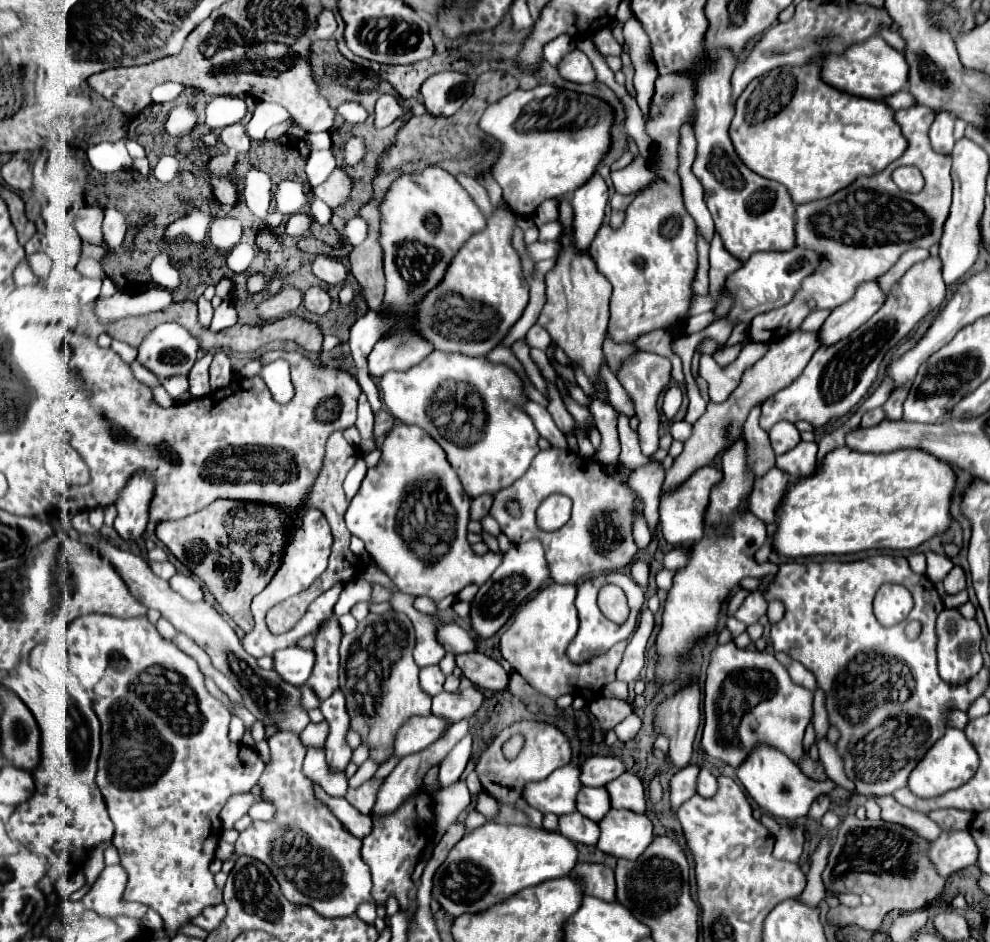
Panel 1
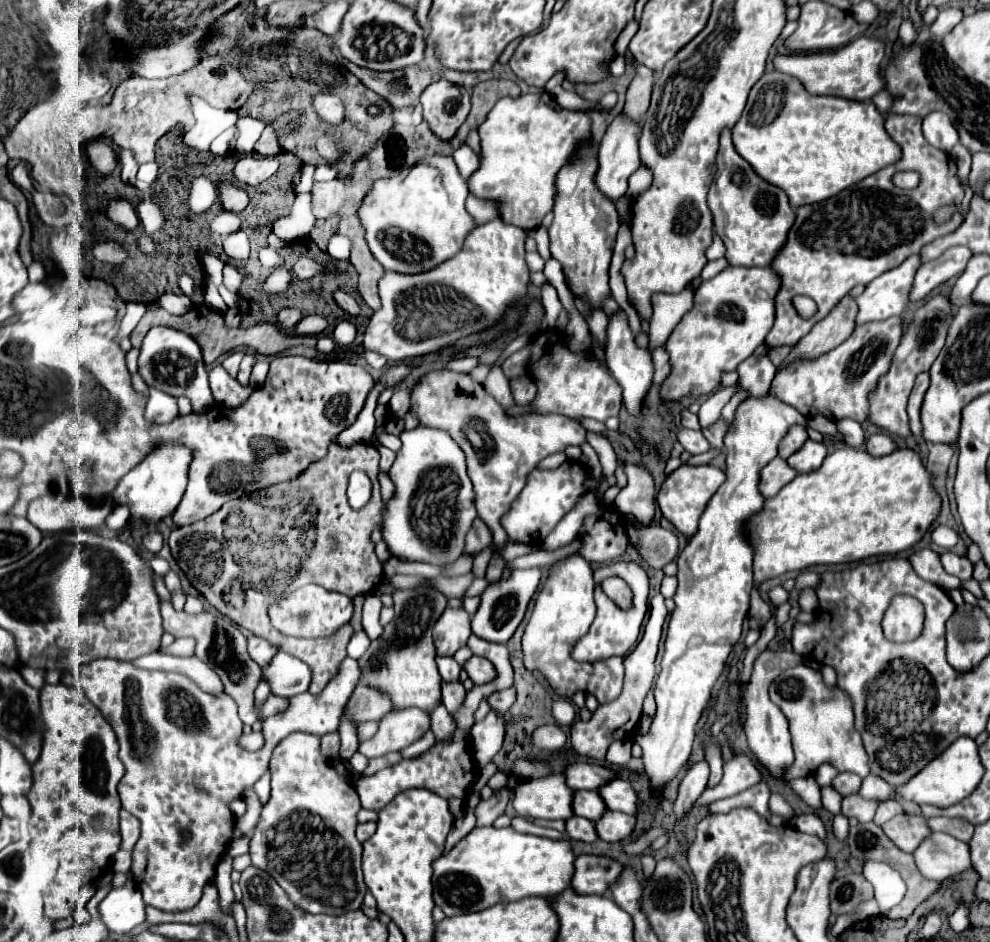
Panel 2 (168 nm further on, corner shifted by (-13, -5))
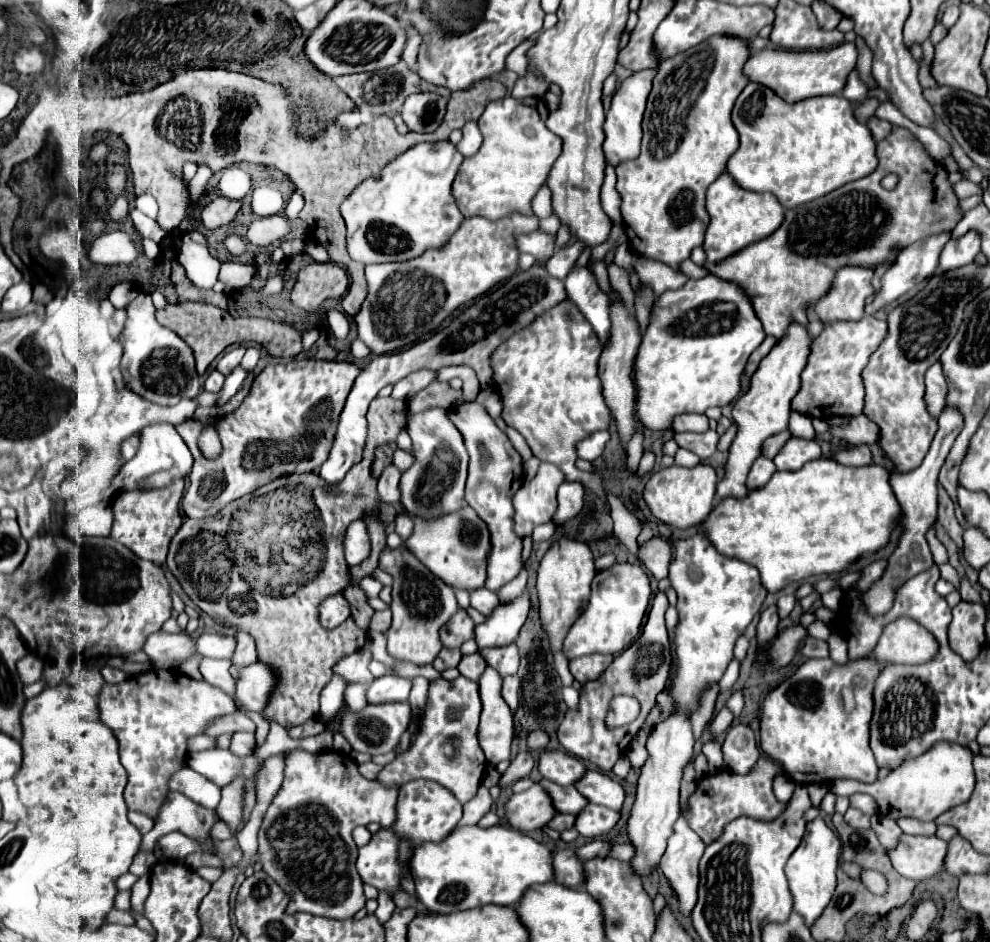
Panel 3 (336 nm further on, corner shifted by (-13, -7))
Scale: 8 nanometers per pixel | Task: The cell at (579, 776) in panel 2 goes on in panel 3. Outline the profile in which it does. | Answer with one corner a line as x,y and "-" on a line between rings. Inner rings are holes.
546,749
540,755
538,771
542,777
546,777
558,785
572,785
574,781
578,781
584,775
586,767
582,765
582,761
578,761
576,757
570,757
564,751

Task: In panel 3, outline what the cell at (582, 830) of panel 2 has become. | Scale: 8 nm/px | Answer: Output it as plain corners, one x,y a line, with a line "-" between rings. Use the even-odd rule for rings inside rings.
556,813
550,821
548,821
548,825
546,827
550,827
550,829
556,829
556,831
564,831
564,829
570,829
570,827
574,827
574,815
564,815
564,813

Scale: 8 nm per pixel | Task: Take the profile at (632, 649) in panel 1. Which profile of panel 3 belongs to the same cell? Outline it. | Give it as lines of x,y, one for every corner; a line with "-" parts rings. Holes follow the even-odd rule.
660,591
654,597
652,609
648,613
646,625
642,629
642,635
638,637
638,641
634,641
622,655
614,657
612,665
606,669
606,673
602,673
602,677
598,677
596,681
588,681
582,685
582,693
580,693
580,703
576,709
568,709
564,721
558,727
558,741
562,743
562,747
600,767
602,771
612,771
614,763
624,755
628,743
634,739
634,735
642,729
646,717
650,715
654,703
656,703
656,695
668,687
670,677
672,677
672,655
670,655
670,637
664,625
664,613
668,609
668,599
666,595
-
618,693
624,695
632,695
640,701
642,705
642,713
640,717
626,725
626,727
616,727
616,729
606,729
604,725
604,717
608,713
608,705
610,699

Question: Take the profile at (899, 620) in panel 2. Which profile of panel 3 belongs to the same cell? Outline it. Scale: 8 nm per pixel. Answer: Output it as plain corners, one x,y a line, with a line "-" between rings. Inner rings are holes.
904,617
900,621
890,623
876,649
870,657
848,661
846,665
838,665
832,659
808,659
798,671
788,677
784,683
780,683
774,691
770,691
764,698
762,715
760,718
760,747
768,757
778,761
784,769
784,773
794,779
796,783
828,783
836,779
856,779
862,783
872,783
876,779
878,767
872,755
872,749
868,745
870,737
870,717
874,711
872,705
872,693
874,693
874,681
878,679
878,673
886,665
924,665
926,661
932,661
938,653
938,641
930,631
926,631
920,623
-
852,687
856,705
852,711
844,711
842,703
842,689

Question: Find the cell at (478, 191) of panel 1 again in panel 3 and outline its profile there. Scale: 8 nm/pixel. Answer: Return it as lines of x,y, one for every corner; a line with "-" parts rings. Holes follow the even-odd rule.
468,121
468,123
462,127
462,133
464,133
464,139
458,143
458,151
460,151
464,157
470,157
474,151
480,149
480,145
482,145
482,133
480,133
476,121

